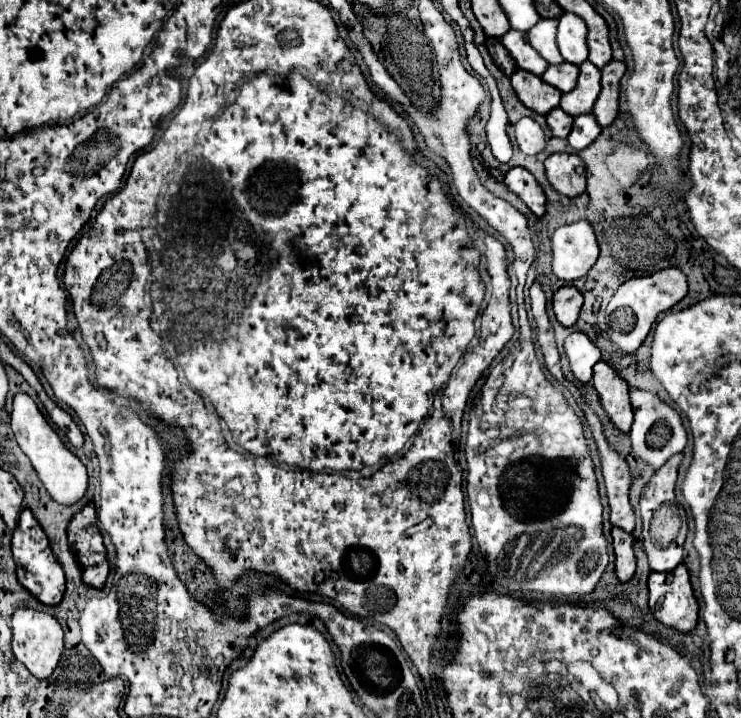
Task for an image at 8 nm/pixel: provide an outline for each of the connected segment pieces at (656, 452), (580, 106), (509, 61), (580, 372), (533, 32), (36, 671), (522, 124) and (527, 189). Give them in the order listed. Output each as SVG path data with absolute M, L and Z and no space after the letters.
M633 389L631 391L631 405L633 405L633 413L635 413L635 421L633 427L629 431L631 437L631 447L633 447L633 455L651 465L653 469L659 469L665 465L665 461L677 453L681 453L687 445L687 433L681 425L681 417L675 409L671 409L669 405L665 405L657 395L649 393L649 391L641 391L641 389Z
M591 61L581 63L581 67L579 67L579 81L577 81L573 91L563 93L559 107L565 113L569 113L571 117L591 113L593 103L597 101L599 89L601 89L599 79L601 79L601 73L599 73L597 67L591 65Z
M487 39L487 49L489 49L489 55L493 57L493 61L495 61L495 65L505 73L505 75L511 75L517 67L515 67L515 61L513 61L513 57L509 55L509 51L501 45L501 41L499 39Z
M575 331L565 339L565 353L569 357L569 365L575 379L581 383L589 383L593 365L601 361L601 351L589 341L585 333Z
M541 19L535 27L527 31L531 47L549 63L549 65L559 65L561 53L555 43L555 29L557 29L557 19Z
M19 607L13 613L11 647L13 647L15 659L19 659L31 671L31 675L35 675L39 679L49 677L63 653L63 629L61 629L59 621L55 617L51 617L49 613L43 613L43 611L31 609L31 607Z
M523 117L523 119L515 125L515 141L517 141L519 149L521 149L525 155L537 155L539 151L545 149L543 129L541 129L539 123L533 121L531 117Z
M513 167L505 175L505 185L531 209L531 213L535 213L537 217L545 213L545 193L527 169Z

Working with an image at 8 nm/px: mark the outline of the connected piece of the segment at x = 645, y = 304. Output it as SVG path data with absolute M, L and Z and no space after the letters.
M663 269L659 273L637 277L625 281L613 295L613 299L607 305L607 333L609 339L623 351L623 353L635 353L641 343L645 341L647 333L651 331L655 319L665 309L671 309L677 301L681 301L687 295L687 277L679 269Z

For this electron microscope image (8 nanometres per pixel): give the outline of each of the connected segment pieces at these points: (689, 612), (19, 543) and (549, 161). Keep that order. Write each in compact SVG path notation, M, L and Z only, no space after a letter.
M683 563L667 573L651 573L647 585L649 609L659 623L681 633L689 633L691 629L695 629L699 605Z
M29 509L21 511L21 517L17 521L17 527L13 531L13 559L17 563L17 579L19 583L33 593L41 603L45 605L57 605L63 599L65 593L65 573L61 569L61 563L49 549L49 539L45 537L45 531L41 525L37 525L37 519Z
M549 155L545 159L545 175L553 189L565 197L577 197L585 191L585 165L577 155Z

